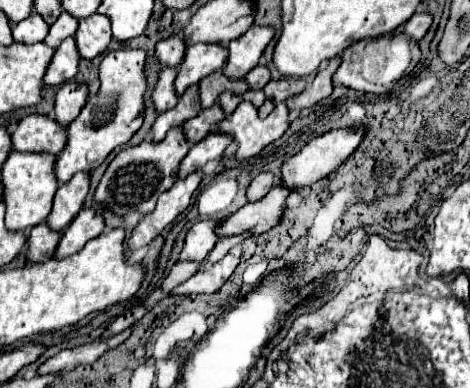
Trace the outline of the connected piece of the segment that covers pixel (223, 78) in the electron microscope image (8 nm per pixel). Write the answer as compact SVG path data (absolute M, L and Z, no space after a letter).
M223 69L211 73L207 79L203 79L201 83L201 107L211 107L217 97L223 93L223 91L233 91L233 93L243 93L249 89L247 81L245 79L229 79L227 75L223 75Z

